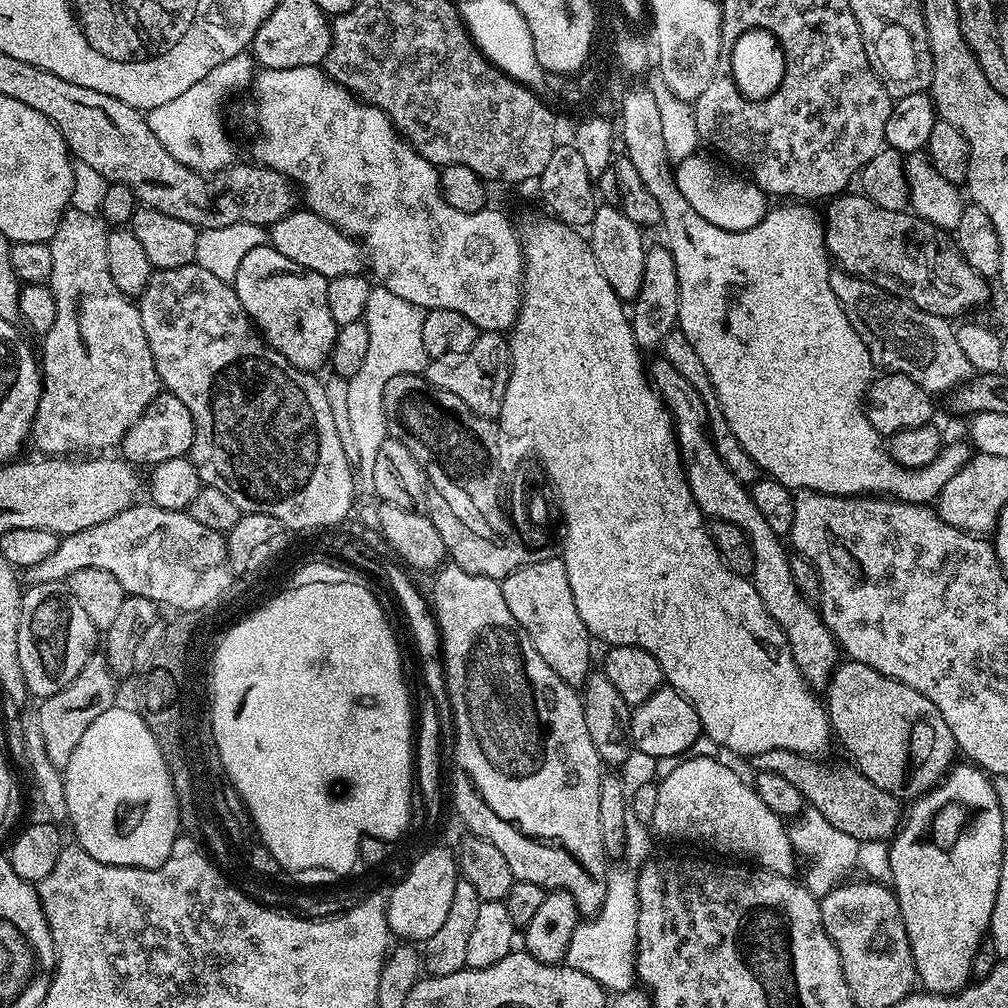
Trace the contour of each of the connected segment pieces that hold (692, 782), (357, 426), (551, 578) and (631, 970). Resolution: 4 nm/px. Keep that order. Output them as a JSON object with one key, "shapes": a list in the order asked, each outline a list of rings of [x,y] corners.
{"shapes":[[[[691,756],[677,762],[674,770],[663,773],[651,831],[668,840],[713,844],[728,855],[725,857],[751,862],[774,874],[795,877],[798,855],[782,817],[770,810],[755,787],[749,781],[747,784],[730,765],[712,756]]],[[[373,286],[370,290],[370,299],[366,302],[363,318],[366,330],[370,330],[370,347],[365,360],[362,361],[362,367],[358,369],[358,374],[347,377],[348,389],[344,392],[344,412],[348,415],[346,436],[355,456],[357,497],[372,498],[376,494],[374,458],[378,458],[378,450],[382,450],[382,442],[390,436],[388,419],[382,402],[386,382],[390,382],[390,378],[398,378],[398,374],[423,373],[430,359],[422,346],[424,314],[425,309],[414,306],[414,302],[406,302],[406,298],[398,298],[398,294],[386,290],[383,286]]],[[[536,558],[531,562],[521,564],[518,570],[514,570],[500,581],[500,589],[506,598],[506,606],[510,606],[510,614],[518,618],[518,626],[526,630],[530,642],[534,642],[534,650],[542,654],[546,666],[562,678],[572,688],[579,689],[588,679],[588,673],[593,667],[592,644],[593,637],[589,636],[582,618],[578,618],[578,606],[574,606],[574,594],[570,594],[570,578],[566,578],[566,566],[560,558]]],[[[613,867],[606,882],[606,898],[591,918],[581,919],[570,940],[566,963],[569,968],[590,974],[609,993],[630,990],[636,979],[636,935],[638,934],[637,869]]]]}

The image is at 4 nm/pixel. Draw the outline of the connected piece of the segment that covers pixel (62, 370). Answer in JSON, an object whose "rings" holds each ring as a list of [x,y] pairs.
{"rings":[[[69,207],[64,216],[58,222],[58,230],[54,230],[50,241],[50,258],[54,265],[54,270],[50,270],[48,284],[54,294],[54,306],[58,306],[58,314],[54,318],[54,326],[50,326],[48,332],[43,333],[44,340],[44,360],[42,356],[42,387],[40,390],[40,401],[38,410],[32,419],[32,431],[30,433],[30,444],[37,448],[37,453],[48,458],[60,458],[65,454],[100,454],[103,448],[115,449],[124,435],[134,426],[141,414],[150,406],[150,402],[155,396],[159,396],[162,391],[160,375],[154,366],[154,356],[150,354],[150,346],[146,342],[146,330],[142,330],[142,318],[140,309],[134,303],[133,297],[122,294],[118,286],[114,286],[114,278],[110,278],[110,265],[106,259],[106,238],[109,229],[105,221],[99,215],[91,216],[82,214],[82,210]]]}

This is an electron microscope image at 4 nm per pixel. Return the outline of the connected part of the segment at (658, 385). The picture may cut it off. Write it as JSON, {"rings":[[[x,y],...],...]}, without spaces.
{"rings":[[[657,358],[650,364],[650,379],[652,387],[662,398],[672,416],[672,431],[676,434],[676,445],[680,451],[680,461],[684,467],[684,477],[690,486],[690,494],[694,494],[694,502],[699,506],[705,517],[712,520],[730,522],[747,532],[748,541],[754,550],[754,570],[751,574],[754,590],[758,590],[758,598],[762,598],[762,606],[784,629],[790,650],[794,654],[794,662],[802,674],[802,678],[813,690],[824,690],[828,687],[828,680],[838,663],[838,645],[830,634],[830,630],[820,617],[817,605],[801,596],[798,586],[794,586],[794,574],[790,570],[789,549],[785,541],[766,523],[758,506],[754,506],[751,491],[718,458],[718,450],[714,446],[708,430],[708,415],[706,402],[702,402],[702,394],[670,366],[670,362]]]}

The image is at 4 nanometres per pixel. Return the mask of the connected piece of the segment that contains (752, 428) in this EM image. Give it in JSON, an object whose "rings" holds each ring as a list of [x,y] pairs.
{"rings":[[[647,86],[629,87],[619,97],[618,102],[620,102],[618,136],[619,139],[620,136],[624,139],[623,155],[628,156],[630,162],[634,162],[634,167],[638,170],[638,175],[642,178],[646,190],[650,190],[650,194],[654,194],[655,200],[658,201],[658,206],[662,206],[660,224],[662,229],[664,228],[665,234],[668,235],[666,247],[672,252],[674,264],[677,266],[678,290],[680,291],[677,310],[678,330],[682,334],[686,334],[690,346],[694,346],[694,350],[698,353],[702,366],[706,366],[706,374],[710,374],[710,382],[714,386],[714,394],[718,394],[722,414],[726,414],[726,422],[730,422],[730,430],[734,430],[734,438],[738,438],[738,442],[742,442],[746,454],[750,454],[750,458],[754,458],[761,473],[767,474],[771,479],[782,482],[787,488],[793,490],[805,488],[831,496],[879,496],[901,500],[907,504],[931,505],[939,497],[942,486],[946,486],[946,482],[950,482],[950,478],[954,478],[954,474],[958,474],[958,470],[962,470],[962,466],[972,459],[973,449],[967,443],[964,443],[965,445],[945,443],[938,458],[934,458],[934,462],[930,462],[930,466],[921,468],[898,466],[898,462],[894,462],[894,458],[890,458],[885,441],[878,434],[878,430],[874,430],[874,426],[870,426],[870,418],[864,413],[868,385],[874,379],[874,365],[866,342],[862,342],[862,338],[858,338],[858,330],[854,330],[854,326],[850,326],[850,318],[846,318],[838,298],[834,298],[834,290],[830,290],[830,274],[833,269],[830,267],[828,247],[824,245],[824,225],[821,217],[815,216],[808,209],[811,207],[807,203],[788,202],[785,203],[788,204],[785,208],[769,207],[762,222],[758,222],[758,226],[750,226],[750,230],[731,232],[714,226],[714,222],[706,222],[706,218],[702,218],[702,214],[698,214],[698,210],[694,210],[694,206],[690,206],[690,202],[686,202],[686,198],[682,198],[682,190],[678,190],[674,168],[666,154],[666,142],[662,139],[662,118],[658,115],[658,102],[654,98],[654,94]]]}

